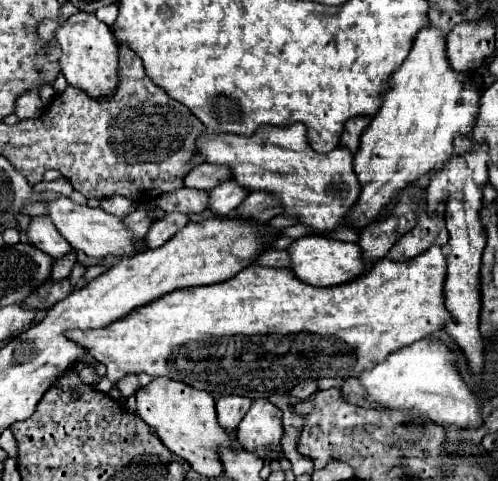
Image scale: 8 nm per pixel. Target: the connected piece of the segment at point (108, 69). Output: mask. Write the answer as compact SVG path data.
M76 13L64 25L58 27L56 39L60 43L62 55L58 59L64 77L74 87L88 91L92 97L110 95L116 87L116 69L118 69L118 45L110 27L96 19L94 13Z

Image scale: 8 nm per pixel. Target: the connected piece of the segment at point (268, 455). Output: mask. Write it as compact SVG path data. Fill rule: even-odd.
M260 399L260 401L252 403L250 411L240 421L240 425L236 429L236 441L248 453L256 453L262 459L278 459L278 461L282 461L282 455L280 455L282 433L284 433L284 429L282 429L282 411L276 409L270 401L262 401Z

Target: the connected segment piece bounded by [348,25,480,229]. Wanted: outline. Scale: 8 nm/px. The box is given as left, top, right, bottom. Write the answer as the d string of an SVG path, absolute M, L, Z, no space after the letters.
M422 27L414 39L410 55L390 77L390 87L382 95L382 107L364 129L360 149L354 157L354 171L362 185L362 195L348 213L350 225L362 229L376 219L406 183L432 171L452 155L454 137L472 133L480 111L480 89L470 73L454 71L446 57L446 37L440 27Z

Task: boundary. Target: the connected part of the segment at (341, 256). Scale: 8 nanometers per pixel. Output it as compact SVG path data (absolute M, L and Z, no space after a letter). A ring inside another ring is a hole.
M320 235L300 237L300 239L292 241L292 245L286 251L290 255L292 273L300 281L304 281L308 285L316 285L316 287L346 283L350 279L356 279L360 273L366 271L366 267L370 267L370 263L362 261L362 253L356 243L344 243L344 241L336 241L336 239L328 239L328 237L320 237Z

